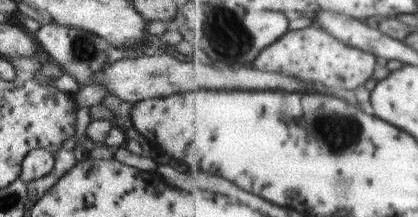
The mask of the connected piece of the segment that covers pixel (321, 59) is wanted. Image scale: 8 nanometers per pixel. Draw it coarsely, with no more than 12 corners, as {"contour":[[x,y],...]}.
{"contour":[[317,26],[289,30],[251,65],[341,91],[375,54]]}

